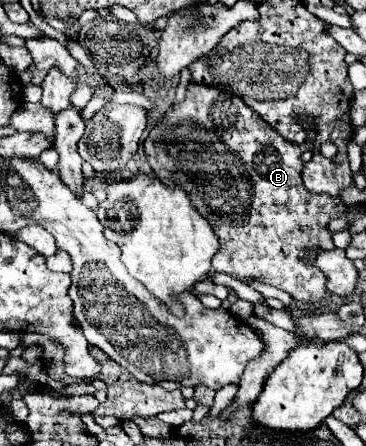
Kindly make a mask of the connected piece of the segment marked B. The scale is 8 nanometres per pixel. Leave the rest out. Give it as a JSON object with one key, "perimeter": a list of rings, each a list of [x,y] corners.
{"perimeter":[[[192,82],[186,88],[186,100],[164,114],[144,140],[144,152],[152,170],[166,180],[166,184],[176,184],[186,190],[198,212],[210,218],[220,240],[220,248],[212,256],[214,270],[226,272],[244,284],[270,284],[288,292],[294,300],[316,304],[328,294],[328,280],[314,266],[314,258],[318,250],[334,250],[328,222],[344,216],[348,208],[340,198],[334,200],[332,196],[306,192],[302,184],[304,162],[300,158],[304,150],[304,144],[296,144],[280,136],[250,106],[246,106],[242,98],[226,90]]]}

